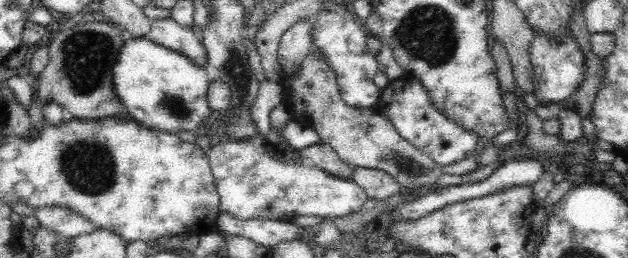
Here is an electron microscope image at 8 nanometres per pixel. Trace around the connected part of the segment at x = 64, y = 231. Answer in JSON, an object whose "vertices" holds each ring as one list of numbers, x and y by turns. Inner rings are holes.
{"vertices":[[51,206,34,209,41,228,45,228,64,239,87,235,96,230,89,220,82,218,79,214,74,214,71,210,52,208]]}

